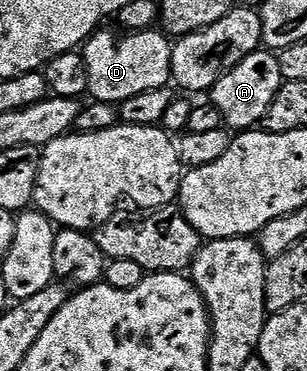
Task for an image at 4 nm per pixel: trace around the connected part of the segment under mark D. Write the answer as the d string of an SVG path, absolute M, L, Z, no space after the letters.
M96 30L87 37L81 51L85 70L89 70L89 96L101 104L124 104L145 90L166 88L171 79L172 41L162 31L128 32L114 36L111 32Z

